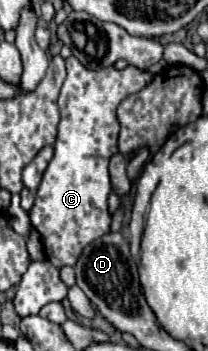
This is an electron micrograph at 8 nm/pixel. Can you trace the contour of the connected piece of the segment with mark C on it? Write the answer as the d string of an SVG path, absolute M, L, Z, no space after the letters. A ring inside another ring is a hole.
M70 56L66 60L66 70L68 70L68 76L64 80L64 86L62 86L60 98L58 98L62 118L58 124L58 138L54 144L54 156L44 172L42 184L36 192L36 202L30 210L32 226L40 232L44 248L46 248L44 250L46 260L50 264L54 264L56 268L74 266L84 246L88 246L96 238L102 238L106 232L110 232L112 216L108 212L108 194L112 192L112 182L110 182L108 162L110 162L110 156L114 156L118 152L120 124L116 120L116 106L128 94L142 90L154 78L154 74L150 70L134 68L132 64L126 66L124 70L118 70L114 66L102 68L102 70L88 70L74 56Z

